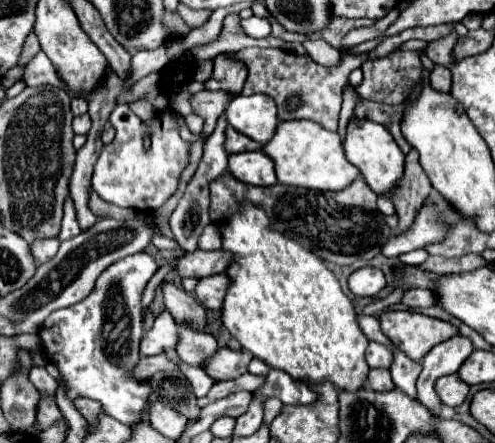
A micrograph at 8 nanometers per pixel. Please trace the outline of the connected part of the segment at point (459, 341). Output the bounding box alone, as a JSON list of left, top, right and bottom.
[417,335,473,415]

